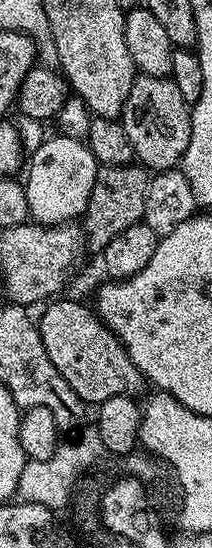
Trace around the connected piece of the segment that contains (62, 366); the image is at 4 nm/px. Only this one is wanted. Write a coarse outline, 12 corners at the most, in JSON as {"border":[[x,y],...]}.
{"border":[[52,300],[49,363],[91,407],[145,379],[98,312]]}

